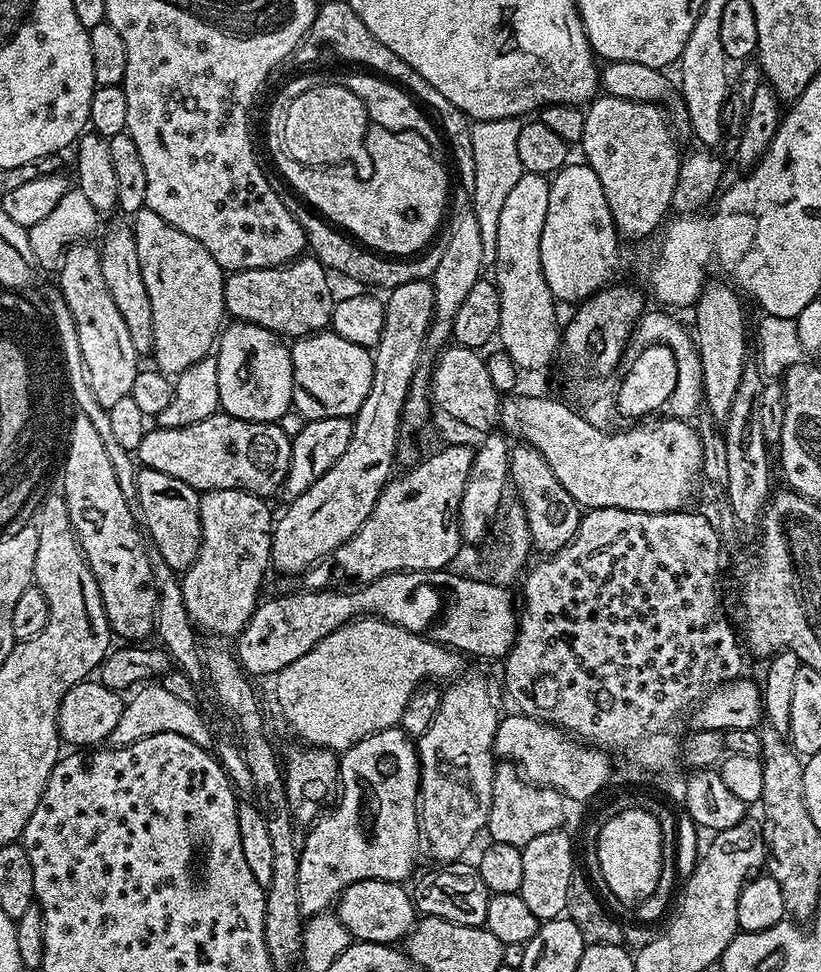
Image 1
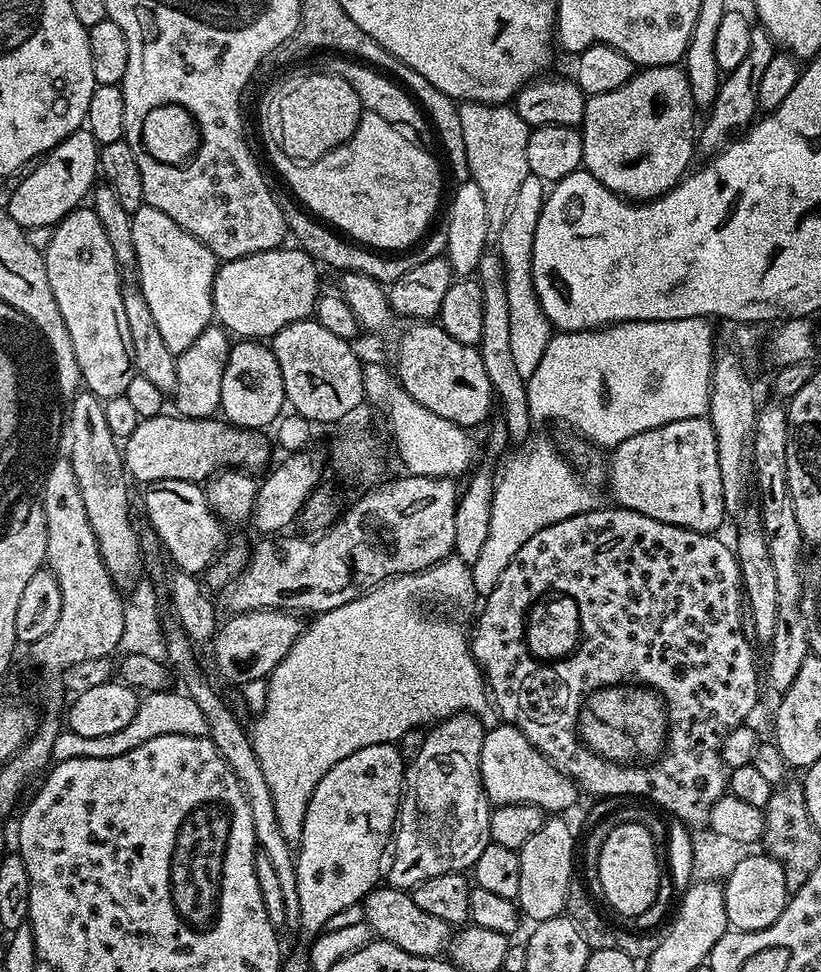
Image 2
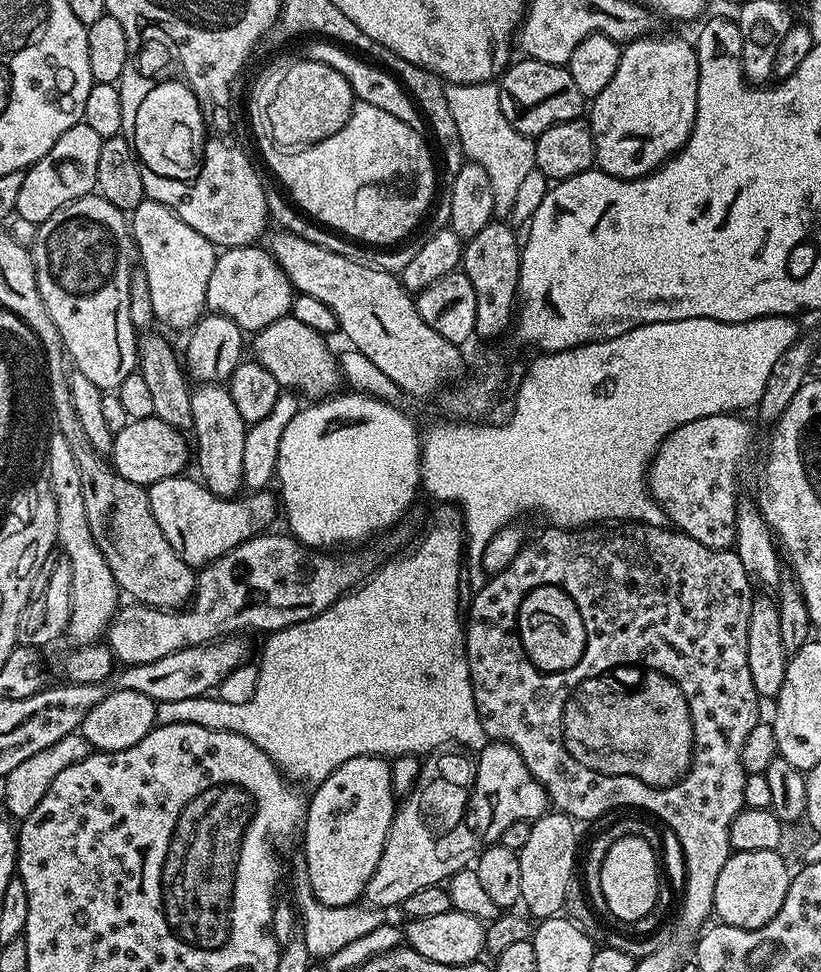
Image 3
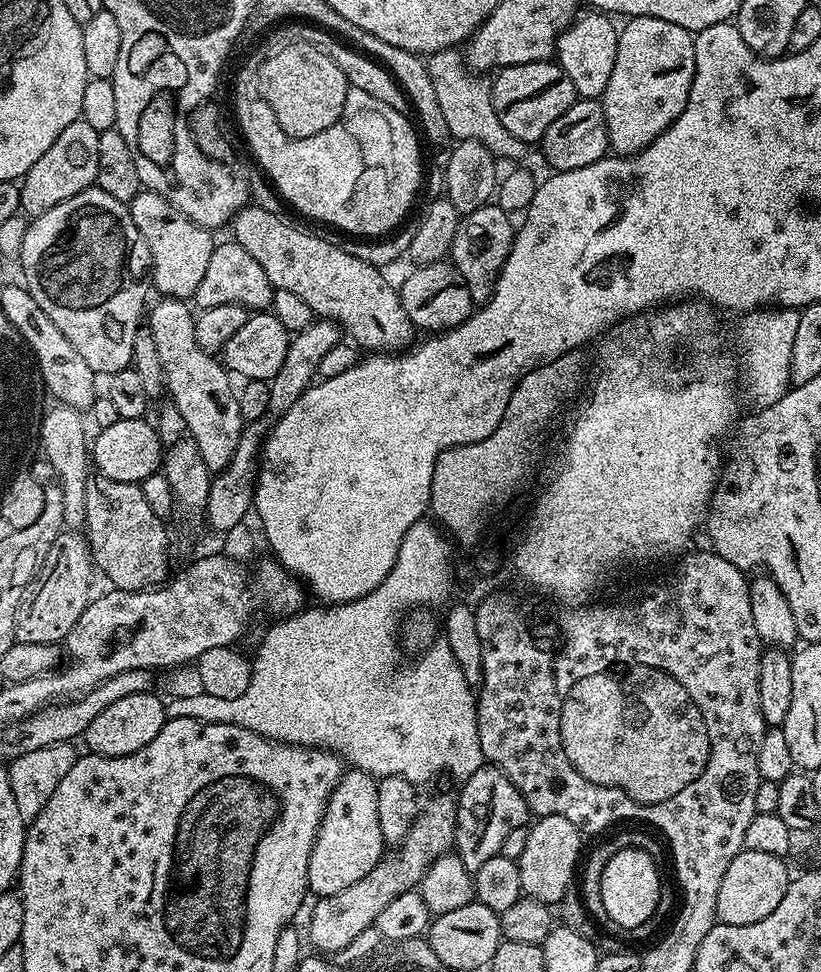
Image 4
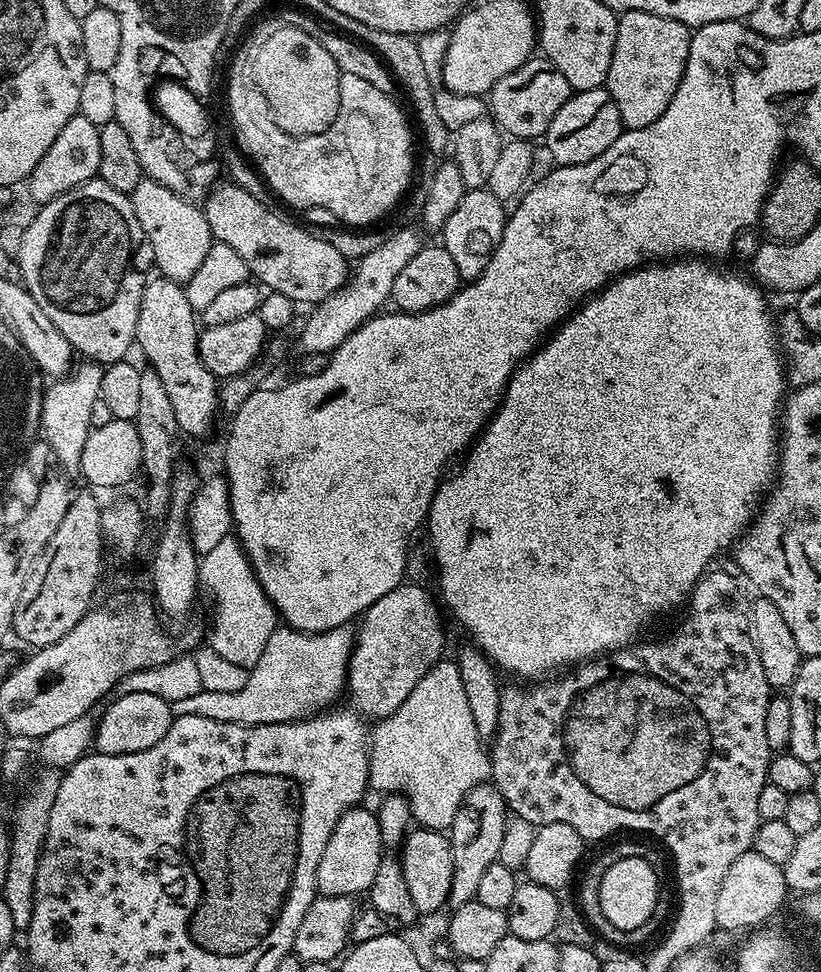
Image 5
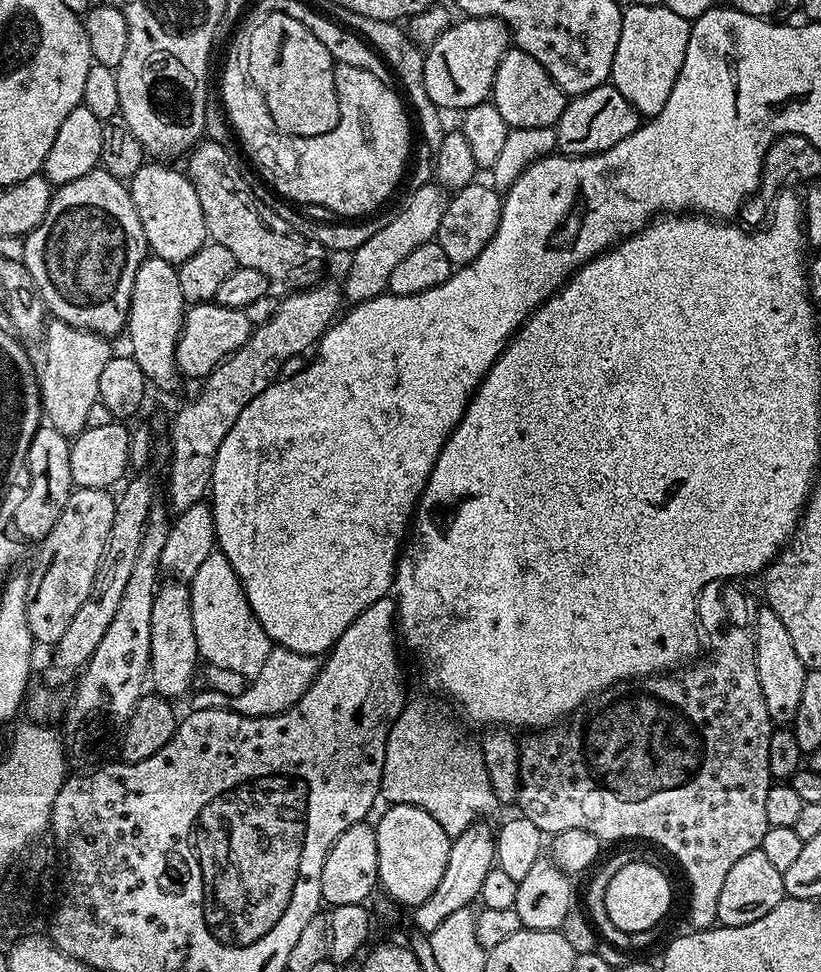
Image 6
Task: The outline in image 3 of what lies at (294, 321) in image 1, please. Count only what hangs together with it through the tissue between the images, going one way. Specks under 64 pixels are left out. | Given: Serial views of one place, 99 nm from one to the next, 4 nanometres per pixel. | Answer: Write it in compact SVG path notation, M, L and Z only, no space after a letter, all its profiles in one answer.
M267 247L225 248L217 255L210 286L206 286L206 308L209 313L230 318L244 333L255 334L270 326L270 322L278 322L278 318L291 313L293 295L291 282L284 277L284 271L276 265Z

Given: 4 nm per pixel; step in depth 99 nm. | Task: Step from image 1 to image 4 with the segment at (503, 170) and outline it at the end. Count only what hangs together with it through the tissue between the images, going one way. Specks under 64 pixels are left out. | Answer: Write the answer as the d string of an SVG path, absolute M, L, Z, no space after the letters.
M444 49L431 53L426 60L427 70L434 85L434 94L437 95L450 134L458 140L478 139L502 158L520 157L526 152L526 146L509 134L498 120L497 112L493 108L491 81L478 77L481 75L467 72L462 65L463 55L458 53L457 49Z

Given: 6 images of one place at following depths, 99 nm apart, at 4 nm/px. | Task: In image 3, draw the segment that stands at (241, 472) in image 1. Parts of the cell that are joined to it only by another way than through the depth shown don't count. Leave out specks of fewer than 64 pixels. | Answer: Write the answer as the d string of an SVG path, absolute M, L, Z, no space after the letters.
M158 417L142 418L141 420L129 420L125 428L115 433L112 438L112 451L110 453L111 467L121 476L135 484L149 485L158 482L162 478L179 476L190 464L190 444L186 441L185 433L179 432L174 426L166 426Z

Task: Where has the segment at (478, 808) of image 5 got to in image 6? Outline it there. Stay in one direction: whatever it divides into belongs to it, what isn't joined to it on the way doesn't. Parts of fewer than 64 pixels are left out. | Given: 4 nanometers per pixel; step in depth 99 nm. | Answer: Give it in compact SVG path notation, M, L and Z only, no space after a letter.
M477 822L472 824L462 834L454 837L452 849L450 850L450 862L446 862L446 870L442 874L442 882L438 882L438 887L434 890L434 894L430 894L430 898L426 898L426 902L422 902L414 910L416 916L416 924L421 933L430 934L434 930L438 930L438 926L442 922L446 922L446 918L450 918L450 914L454 914L454 910L471 907L480 899L480 891L482 890L482 882L486 879L486 874L492 867L496 858L496 838L494 835L493 825L488 822Z

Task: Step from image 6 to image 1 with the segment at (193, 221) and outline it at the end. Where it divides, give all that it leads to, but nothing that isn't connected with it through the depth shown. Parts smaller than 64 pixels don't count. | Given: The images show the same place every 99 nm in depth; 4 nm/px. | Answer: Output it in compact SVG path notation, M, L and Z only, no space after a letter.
M147 206L135 213L131 225L138 242L138 262L142 262L142 282L146 282L146 294L150 294L150 310L154 310L151 359L165 376L175 378L209 355L217 343L226 320L226 273L210 258L202 242L194 242L190 234L182 234Z

